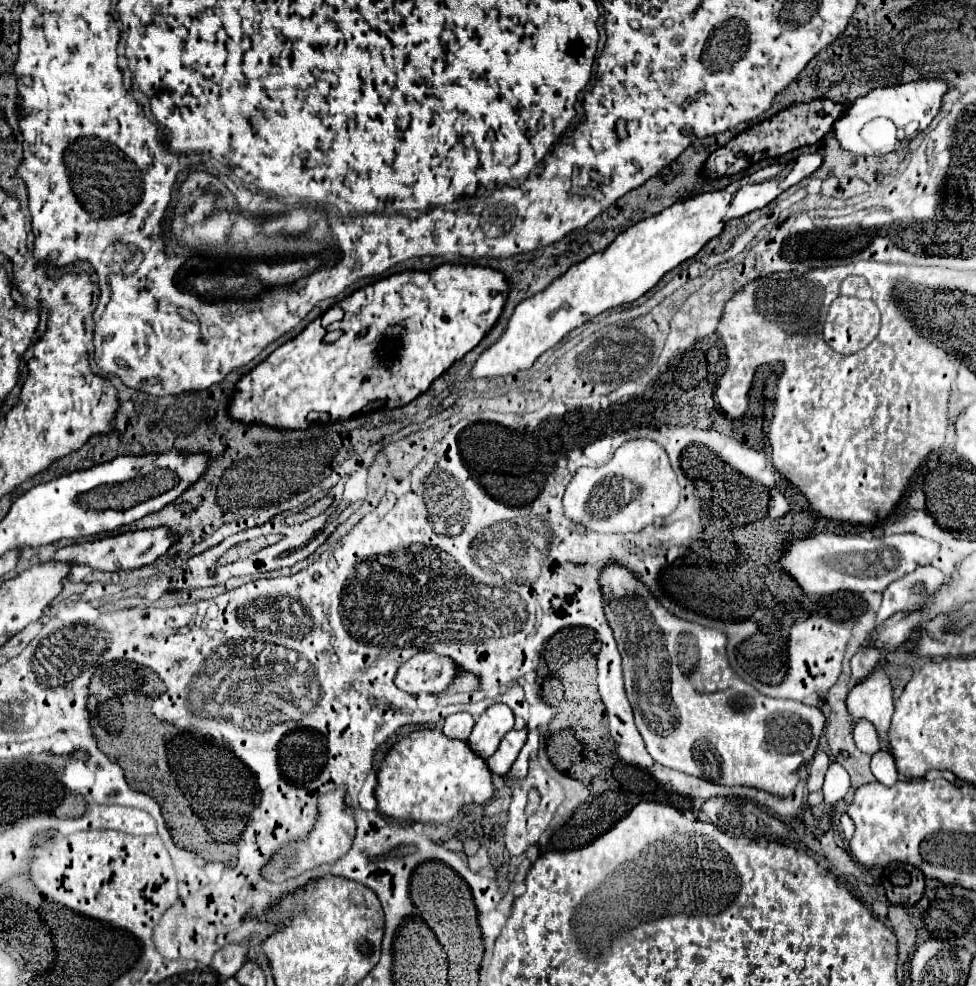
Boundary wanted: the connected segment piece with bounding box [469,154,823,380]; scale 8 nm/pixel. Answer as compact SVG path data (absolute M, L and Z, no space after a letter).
M801 154L789 164L767 166L719 192L707 192L685 202L677 202L661 214L627 228L611 242L611 246L595 252L579 264L573 264L563 276L559 276L559 280L553 280L543 292L539 292L539 296L523 300L509 318L507 330L477 358L469 370L469 378L493 378L529 370L543 352L551 350L571 330L609 308L641 298L669 270L687 258L693 258L711 238L719 236L727 220L767 206L781 192L811 176L821 166L821 160L821 154Z

